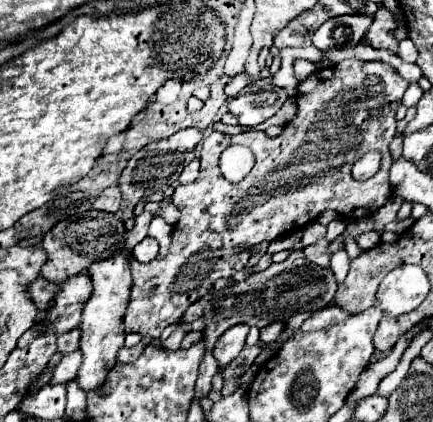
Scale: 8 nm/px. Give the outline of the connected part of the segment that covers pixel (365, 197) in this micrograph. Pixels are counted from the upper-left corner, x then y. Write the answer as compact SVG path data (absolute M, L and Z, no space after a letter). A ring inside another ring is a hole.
M349 61L347 65L317 69L309 79L299 83L297 95L297 115L291 123L283 127L283 133L277 137L269 137L265 131L251 129L247 133L239 133L227 137L223 133L213 131L205 137L201 145L201 169L199 177L193 183L175 187L173 205L181 211L181 219L173 225L171 247L165 259L153 259L149 263L135 263L131 257L129 269L133 275L133 287L129 297L129 307L125 309L123 325L125 333L141 333L159 337L161 331L181 319L191 303L201 299L207 291L213 289L213 283L221 277L231 277L241 267L247 265L249 251L233 251L239 245L251 249L261 241L273 241L281 233L299 229L323 211L337 211L341 217L349 217L351 221L365 219L373 215L379 207L383 207L391 199L391 183L389 183L389 143L395 135L395 113L401 105L401 97L409 81L405 81L391 65L381 61ZM233 145L247 145L255 155L255 167L247 173L247 177L239 183L229 183L223 179L219 171L219 153ZM369 151L381 153L381 169L367 181L357 181L351 175L351 167L359 157Z

